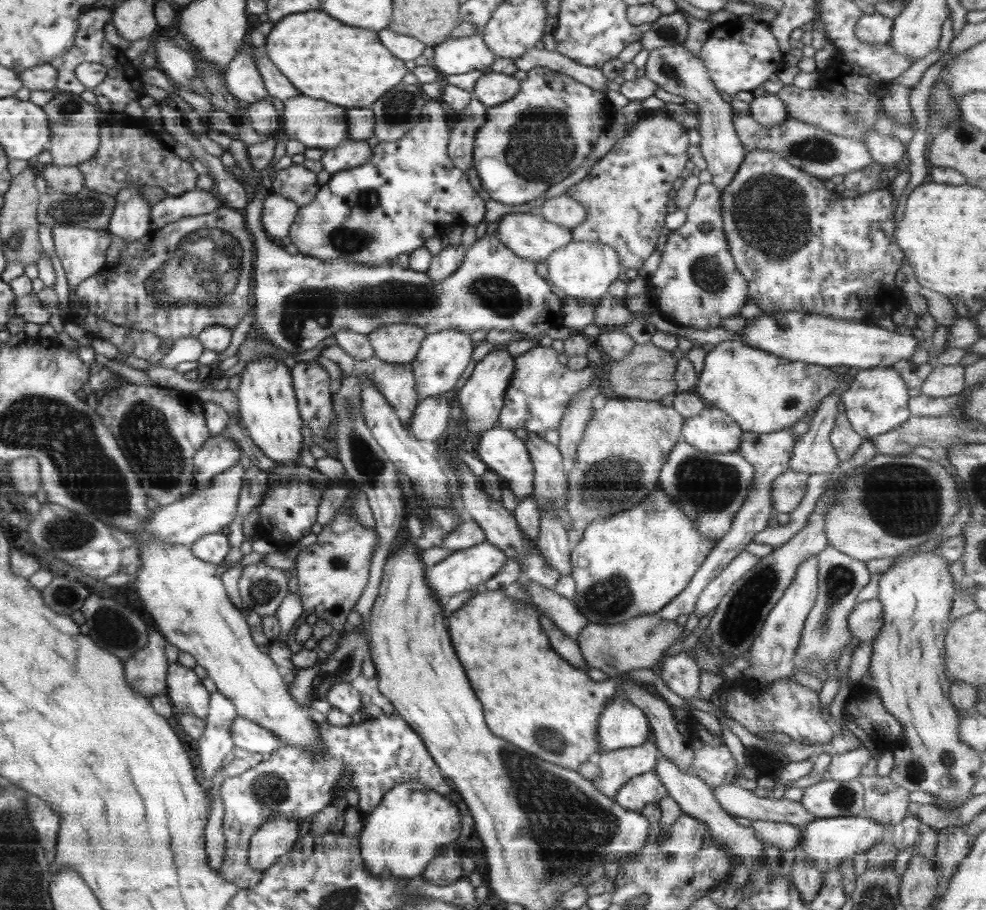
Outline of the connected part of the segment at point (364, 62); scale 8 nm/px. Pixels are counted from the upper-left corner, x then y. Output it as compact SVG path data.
M326 12L290 14L275 24L266 38L266 52L294 88L312 98L322 98L346 108L368 107L386 90L402 82L409 70L378 40L375 30L346 26Z

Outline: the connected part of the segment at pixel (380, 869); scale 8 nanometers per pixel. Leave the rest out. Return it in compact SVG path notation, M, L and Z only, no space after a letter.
M402 782L384 795L377 808L366 815L365 826L359 836L360 855L368 872L381 879L418 877L426 870L428 862L439 854L442 846L445 847L458 838L463 826L458 808L449 796L440 795L422 782Z

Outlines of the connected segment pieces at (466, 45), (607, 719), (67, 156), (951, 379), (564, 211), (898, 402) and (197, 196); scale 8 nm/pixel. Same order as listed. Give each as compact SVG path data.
M482 30L472 36L450 38L434 46L431 65L443 76L463 74L475 69L486 69L497 59L488 49L482 37Z
M617 694L613 702L605 706L598 719L598 729L596 729L598 755L604 755L614 750L641 746L647 740L650 730L649 722L642 710L626 700L624 696Z
M60 92L42 107L49 116L53 134L50 137L50 154L52 165L59 167L78 166L85 160L91 159L99 147L99 118L98 109L86 103L79 94Z
M943 365L933 368L932 373L920 386L921 394L928 398L944 398L962 392L965 388L965 368L956 365Z
M567 194L546 199L537 212L546 220L570 229L586 220L586 209Z
M891 366L861 369L841 396L841 401L846 407L844 415L852 428L863 438L873 438L877 434L888 432L902 425L908 418L911 418L909 412L911 397L908 390L900 374Z
M196 188L181 195L169 195L150 210L150 231L158 230L180 218L208 214L222 206L211 191Z

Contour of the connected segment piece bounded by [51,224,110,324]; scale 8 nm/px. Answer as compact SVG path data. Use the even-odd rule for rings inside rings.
M54 225L51 229L52 240L54 240L54 252L58 260L62 262L62 268L66 272L68 289L70 292L70 312L69 319L75 324L84 324L87 312L80 312L76 304L76 292L83 281L93 277L94 274L105 267L106 253L110 248L110 232L108 230L91 230L77 227L76 225Z

